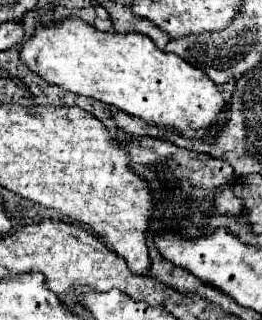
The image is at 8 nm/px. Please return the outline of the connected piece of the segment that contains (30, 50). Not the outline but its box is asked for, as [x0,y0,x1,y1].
[20,17,224,129]

